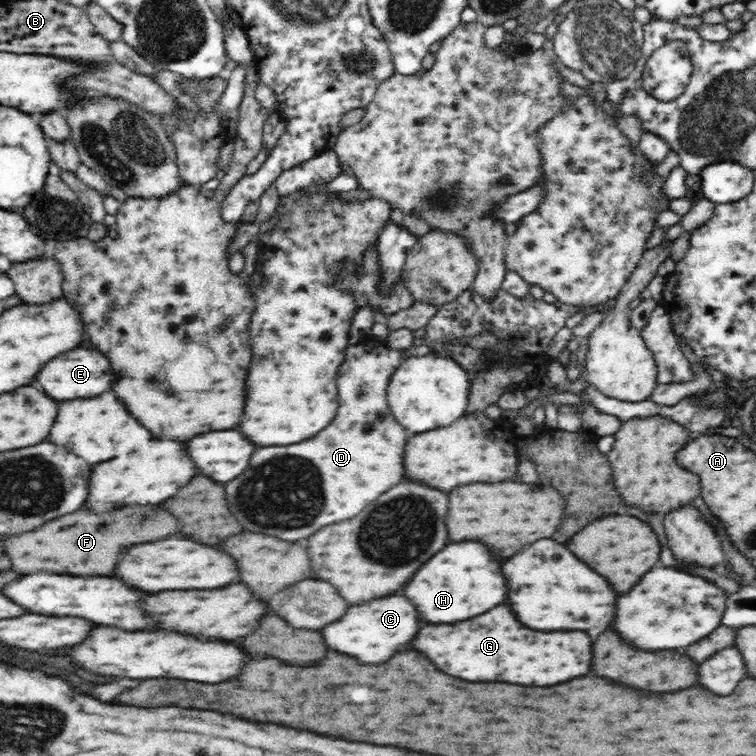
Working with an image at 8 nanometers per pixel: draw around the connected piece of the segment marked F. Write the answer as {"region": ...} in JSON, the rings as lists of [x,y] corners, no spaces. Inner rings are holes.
{"region":[[[160,504],[128,508],[128,512],[112,512],[112,516],[78,510],[76,516],[68,514],[46,522],[42,528],[8,538],[6,550],[14,562],[14,570],[24,574],[60,572],[72,576],[108,576],[108,572],[112,572],[112,564],[116,564],[116,556],[120,556],[120,546],[140,544],[140,540],[166,540],[178,532],[180,528],[176,528],[176,520],[172,520]],[[126,530],[132,530],[132,536],[122,536]]]}

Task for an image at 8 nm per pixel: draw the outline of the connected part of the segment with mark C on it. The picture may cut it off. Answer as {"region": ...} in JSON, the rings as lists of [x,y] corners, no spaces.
{"region":[[[388,596],[362,606],[352,606],[340,622],[322,628],[320,632],[334,650],[350,654],[360,662],[380,664],[380,660],[388,660],[388,656],[396,656],[396,652],[410,648],[408,640],[420,632],[420,620],[416,620],[416,612],[412,612],[412,604],[408,604],[404,596]]]}

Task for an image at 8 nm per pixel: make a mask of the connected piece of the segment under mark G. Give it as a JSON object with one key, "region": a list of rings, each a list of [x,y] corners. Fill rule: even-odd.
{"region":[[[498,606],[484,616],[464,620],[462,624],[448,626],[428,626],[422,630],[418,640],[418,648],[426,650],[430,660],[450,676],[464,678],[468,682],[508,682],[508,684],[532,684],[532,686],[548,686],[548,684],[564,684],[574,680],[576,676],[590,674],[588,660],[592,660],[592,640],[584,632],[538,632],[532,628],[524,628],[508,608]]]}

